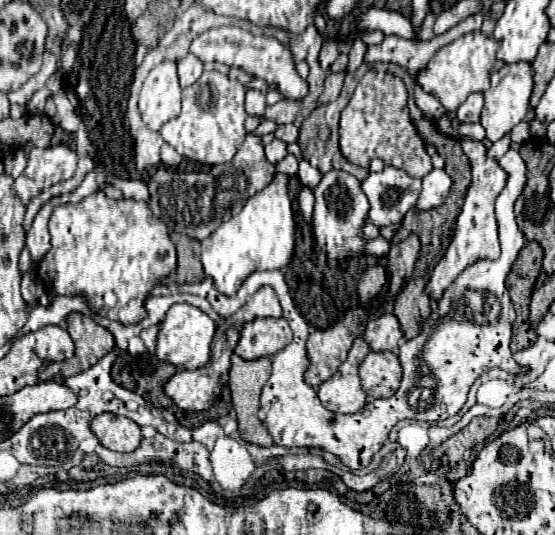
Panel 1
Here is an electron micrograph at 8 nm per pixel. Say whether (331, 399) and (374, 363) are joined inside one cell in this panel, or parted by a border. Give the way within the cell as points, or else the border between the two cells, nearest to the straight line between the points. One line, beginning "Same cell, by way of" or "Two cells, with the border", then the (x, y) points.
Two cells, with the border (368, 399), (366, 392), (362, 389), (362, 384), (360, 383), (358, 367), (362, 364), (362, 361), (366, 358), (366, 355), (371, 350)

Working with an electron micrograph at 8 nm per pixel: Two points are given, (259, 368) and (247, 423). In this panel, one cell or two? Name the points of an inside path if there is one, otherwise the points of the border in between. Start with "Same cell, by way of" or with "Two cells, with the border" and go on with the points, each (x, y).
Same cell, by way of (245, 396)

